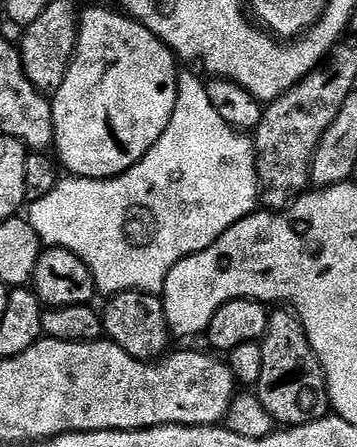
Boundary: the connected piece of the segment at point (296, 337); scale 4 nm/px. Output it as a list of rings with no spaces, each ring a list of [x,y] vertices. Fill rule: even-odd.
[[[288,308],[274,309],[267,320],[265,334],[259,341],[263,352],[263,372],[259,372],[255,393],[263,408],[271,412],[274,423],[285,428],[306,426],[326,417],[331,407],[325,373],[296,314]]]

